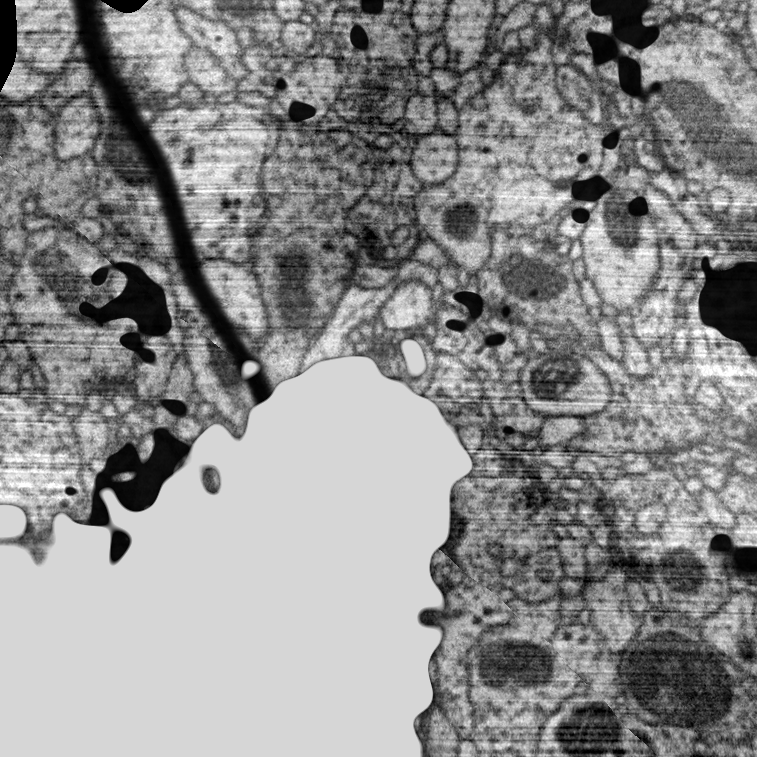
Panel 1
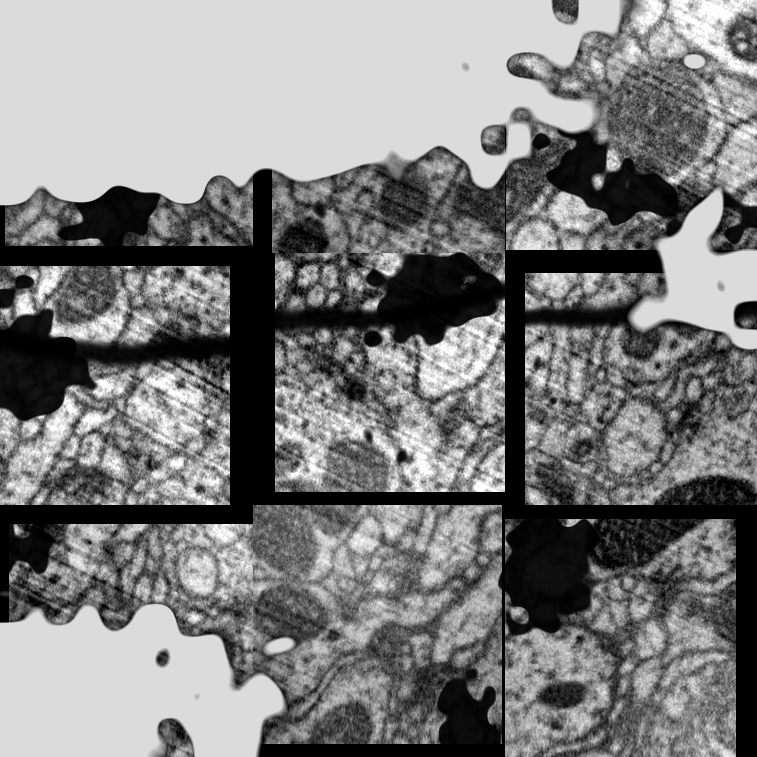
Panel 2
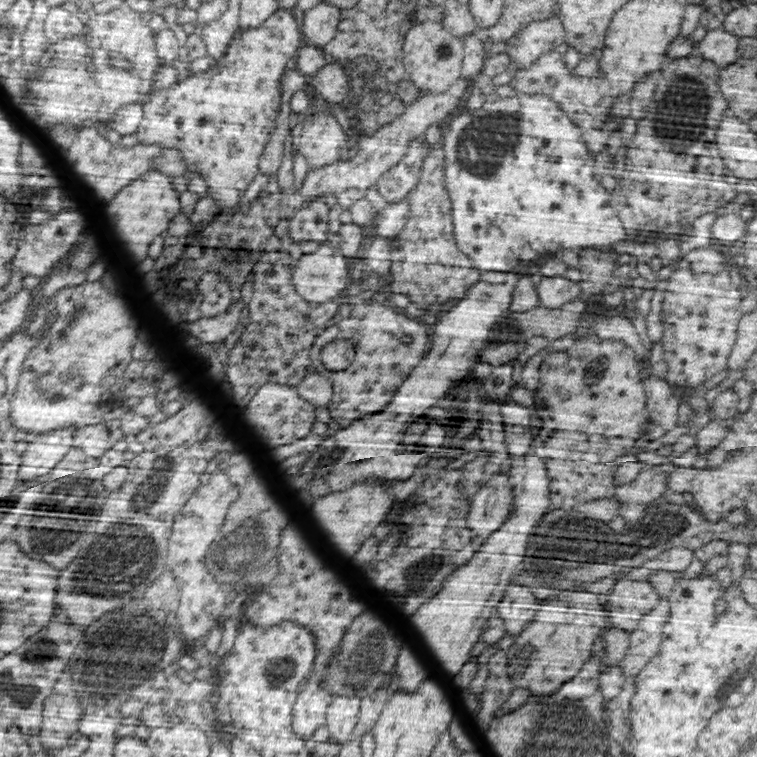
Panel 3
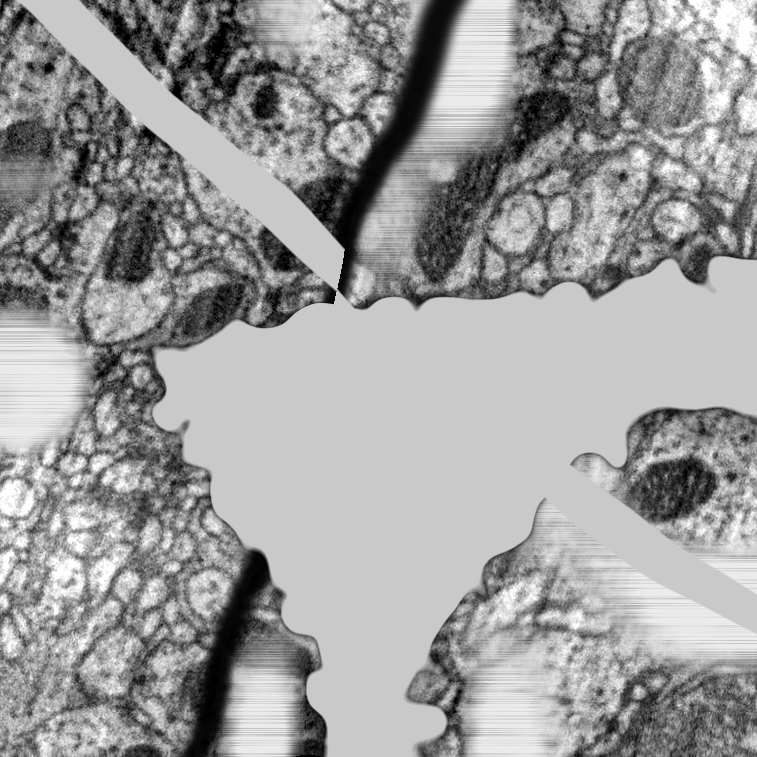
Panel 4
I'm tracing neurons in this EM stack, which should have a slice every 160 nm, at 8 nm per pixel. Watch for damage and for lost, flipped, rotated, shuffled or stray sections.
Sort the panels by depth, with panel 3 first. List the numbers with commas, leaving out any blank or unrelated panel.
3, 1, 4, 2

